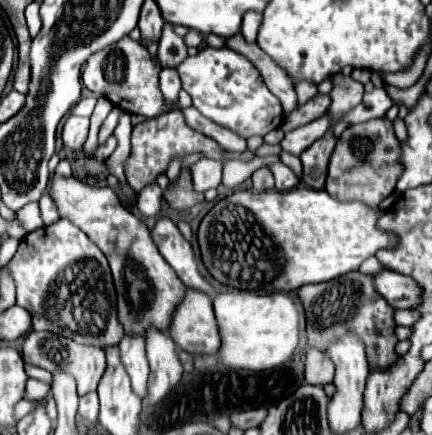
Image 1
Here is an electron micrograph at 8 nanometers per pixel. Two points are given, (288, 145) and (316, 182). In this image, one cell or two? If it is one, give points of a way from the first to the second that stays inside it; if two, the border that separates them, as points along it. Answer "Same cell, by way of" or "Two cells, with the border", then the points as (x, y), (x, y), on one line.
Two cells, with the border (300, 156), (303, 154), (303, 151), (307, 150), (307, 147), (310, 147), (317, 139), (323, 138), (323, 135), (326, 135), (333, 121)

